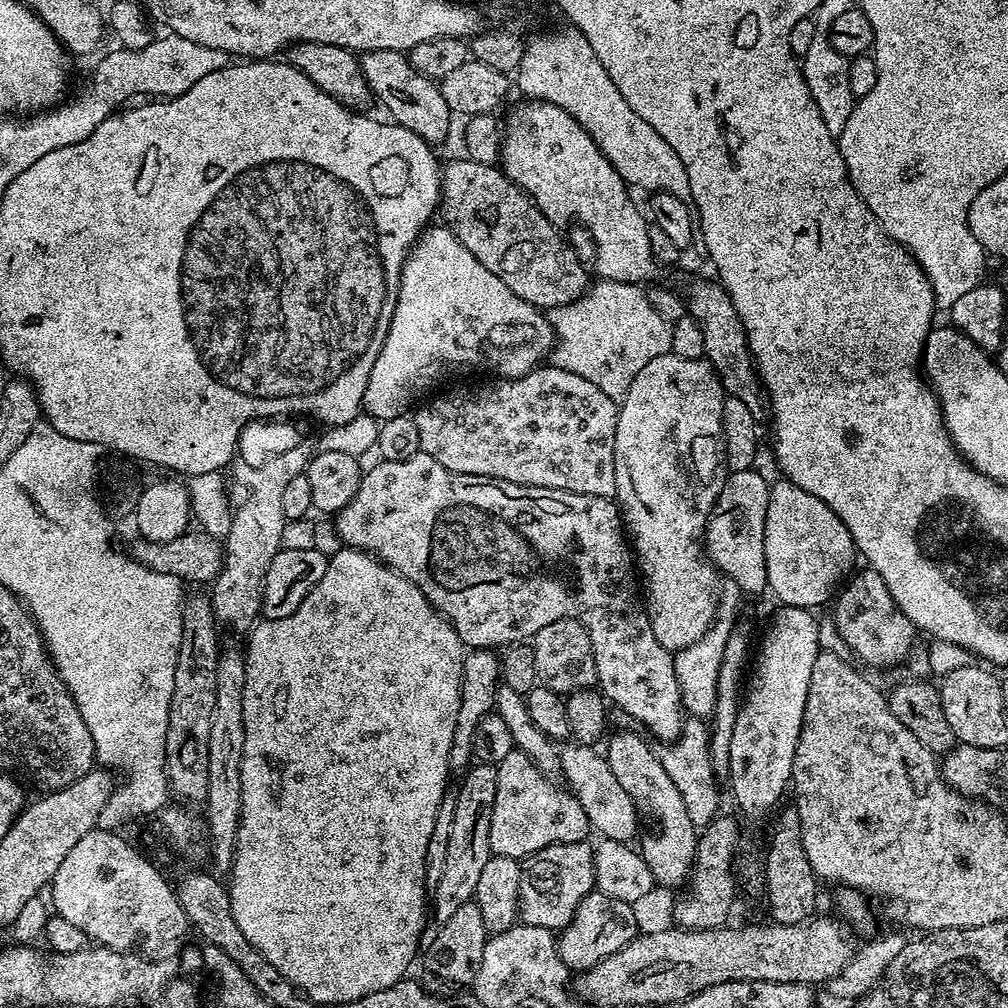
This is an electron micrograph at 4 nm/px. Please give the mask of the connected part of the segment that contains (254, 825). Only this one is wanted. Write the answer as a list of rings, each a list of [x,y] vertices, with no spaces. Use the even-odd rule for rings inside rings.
[[[340,546],[336,553],[328,556],[326,574],[318,581],[318,586],[306,594],[306,598],[298,610],[292,614],[286,614],[286,618],[277,620],[261,619],[247,633],[248,648],[244,652],[244,669],[246,670],[246,682],[242,690],[242,722],[244,723],[244,745],[242,746],[242,810],[240,811],[240,829],[236,839],[236,861],[232,864],[230,879],[232,884],[227,885],[230,906],[234,914],[234,922],[238,922],[238,930],[246,934],[246,938],[282,974],[295,988],[300,989],[307,999],[313,1000],[318,1006],[332,1004],[339,1006],[342,1002],[354,1002],[366,994],[374,994],[378,990],[386,990],[394,986],[400,980],[409,975],[408,967],[412,959],[421,951],[420,935],[424,932],[424,923],[430,920],[430,889],[424,882],[424,863],[426,862],[426,846],[430,843],[430,834],[434,834],[434,822],[438,818],[440,803],[446,798],[444,792],[448,788],[448,775],[450,769],[450,746],[454,742],[454,726],[460,709],[460,687],[462,686],[462,666],[466,655],[466,645],[461,642],[449,620],[445,620],[434,605],[429,602],[418,590],[418,586],[411,584],[402,574],[398,574],[393,568],[376,559],[371,552],[363,552],[360,548]]]

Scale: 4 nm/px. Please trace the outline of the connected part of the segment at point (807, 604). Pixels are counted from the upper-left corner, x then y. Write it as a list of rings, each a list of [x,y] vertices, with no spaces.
[[[777,480],[777,484],[769,487],[766,506],[764,549],[767,591],[773,592],[781,605],[816,610],[819,604],[827,602],[828,595],[830,600],[837,585],[853,571],[852,556],[857,555],[856,544],[842,518],[838,518],[838,514],[834,514],[822,498],[806,494],[802,486],[794,486],[794,482],[789,480]]]

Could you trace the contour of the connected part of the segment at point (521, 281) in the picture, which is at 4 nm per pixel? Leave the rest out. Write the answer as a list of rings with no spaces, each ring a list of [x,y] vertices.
[[[467,158],[461,160],[452,160],[449,164],[445,163],[442,168],[443,223],[456,235],[458,242],[462,242],[462,246],[466,246],[466,250],[470,250],[470,254],[474,254],[474,258],[478,258],[478,262],[482,262],[482,266],[486,266],[486,270],[490,270],[490,274],[502,278],[502,282],[506,282],[506,286],[510,286],[510,290],[514,290],[514,294],[518,294],[518,298],[522,298],[528,304],[532,304],[537,310],[551,310],[557,308],[559,304],[569,304],[577,296],[581,296],[583,292],[588,291],[590,279],[588,280],[588,272],[584,269],[584,264],[580,261],[579,254],[564,241],[564,236],[560,233],[563,231],[557,225],[552,224],[550,218],[546,218],[546,214],[542,214],[542,210],[536,203],[509,176],[504,175],[496,164],[483,164]]]

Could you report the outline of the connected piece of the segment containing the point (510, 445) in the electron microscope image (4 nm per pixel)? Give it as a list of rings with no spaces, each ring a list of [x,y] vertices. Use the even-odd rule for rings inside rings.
[[[537,366],[525,376],[488,378],[485,384],[464,384],[433,400],[425,399],[425,404],[421,403],[414,412],[420,451],[442,462],[446,470],[458,474],[486,476],[489,480],[542,486],[587,496],[615,497],[614,434],[617,401],[606,398],[606,394],[602,394],[594,382],[586,382],[586,378],[570,374],[570,370],[544,367]]]

